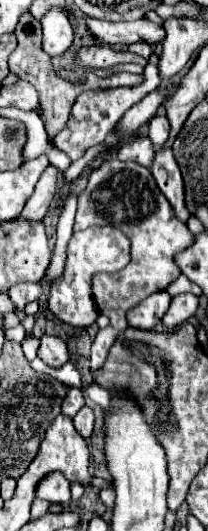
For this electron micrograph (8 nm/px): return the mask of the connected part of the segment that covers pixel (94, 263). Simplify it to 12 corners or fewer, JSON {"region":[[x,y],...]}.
{"region":[[112,226],[74,232],[50,310],[74,328],[98,316],[92,274],[122,270],[130,242]]}

